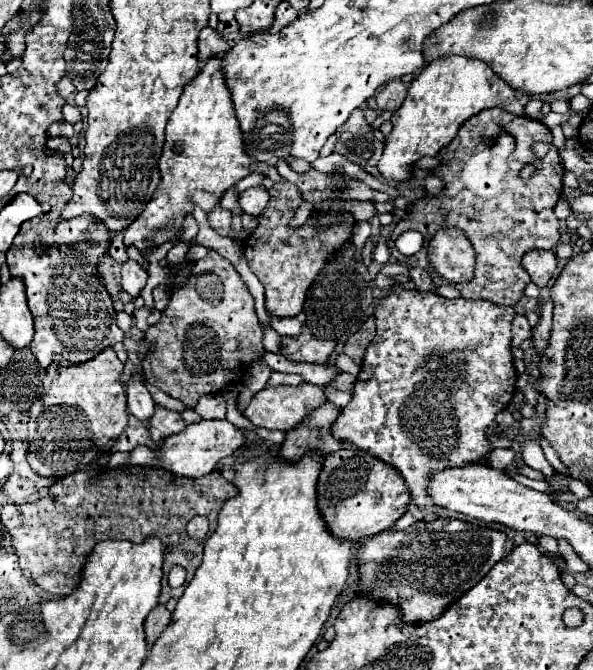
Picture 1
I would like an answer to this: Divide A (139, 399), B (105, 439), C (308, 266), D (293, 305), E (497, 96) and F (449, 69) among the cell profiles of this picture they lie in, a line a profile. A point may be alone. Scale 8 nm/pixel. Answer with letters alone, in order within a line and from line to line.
A
B
C D
E F

